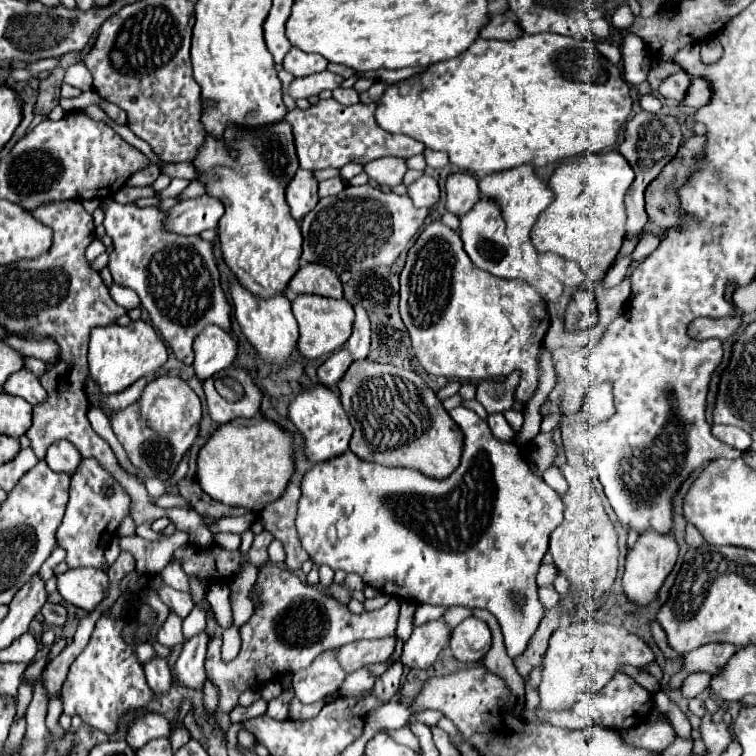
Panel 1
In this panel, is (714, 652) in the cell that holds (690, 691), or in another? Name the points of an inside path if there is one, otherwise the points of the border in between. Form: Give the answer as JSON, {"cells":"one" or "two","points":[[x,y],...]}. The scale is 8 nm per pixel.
{"cells":"two","points":[[681,688],[684,679],[686,679],[686,677],[688,675],[691,675],[692,673],[706,672],[709,673],[711,676]]}

